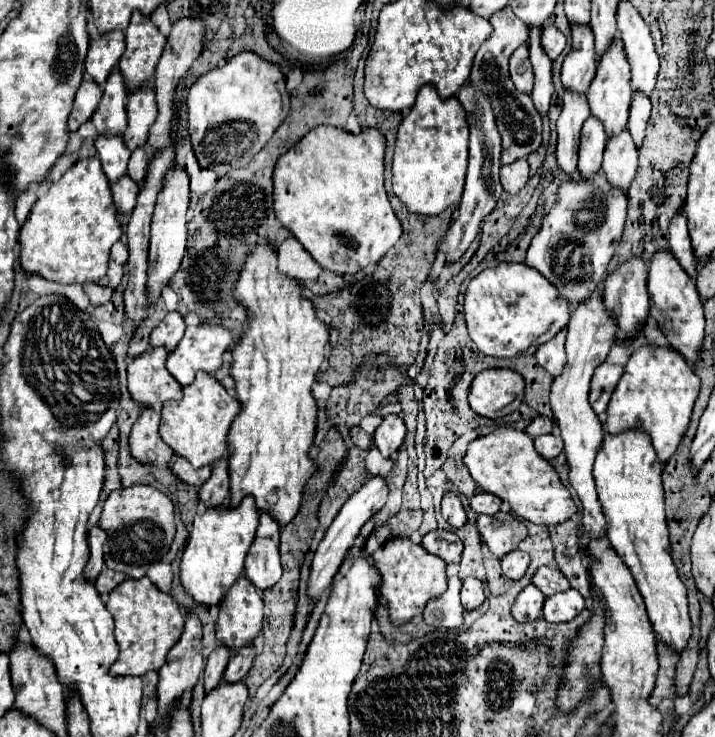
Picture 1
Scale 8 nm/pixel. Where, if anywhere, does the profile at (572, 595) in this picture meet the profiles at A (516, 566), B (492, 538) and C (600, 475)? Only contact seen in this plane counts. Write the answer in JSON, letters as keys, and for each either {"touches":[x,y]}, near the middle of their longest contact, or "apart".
{"A":"apart","B":"apart","C":"apart"}

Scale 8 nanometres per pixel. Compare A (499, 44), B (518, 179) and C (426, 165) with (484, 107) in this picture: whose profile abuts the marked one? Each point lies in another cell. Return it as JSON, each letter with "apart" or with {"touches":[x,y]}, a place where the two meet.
{"A":{"touches":[494,117]},"B":{"touches":[499,179]},"C":{"touches":[468,146]}}

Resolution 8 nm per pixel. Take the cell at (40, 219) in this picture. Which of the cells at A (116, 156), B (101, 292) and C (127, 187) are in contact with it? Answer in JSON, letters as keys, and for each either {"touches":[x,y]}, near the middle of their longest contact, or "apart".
{"A":{"touches":[103,169]},"B":{"touches":[89,281]},"C":{"touches":[113,199]}}

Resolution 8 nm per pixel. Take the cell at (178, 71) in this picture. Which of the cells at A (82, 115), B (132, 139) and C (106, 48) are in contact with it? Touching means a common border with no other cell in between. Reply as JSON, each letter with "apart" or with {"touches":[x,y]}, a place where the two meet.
{"A":"apart","B":{"touches":[156,116]},"C":"apart"}

